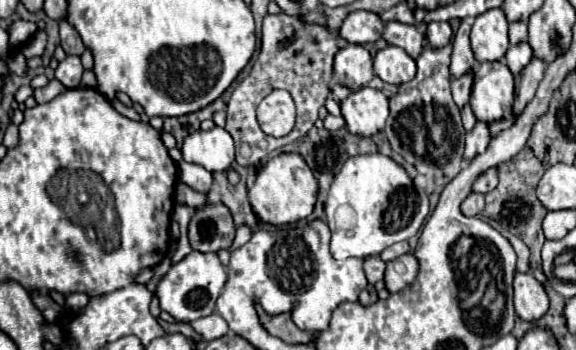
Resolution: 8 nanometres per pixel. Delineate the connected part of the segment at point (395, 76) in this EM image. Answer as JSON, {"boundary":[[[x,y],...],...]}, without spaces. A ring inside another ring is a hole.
{"boundary":[[[385,47],[373,59],[375,75],[385,83],[407,83],[415,77],[415,61],[399,47]]]}

